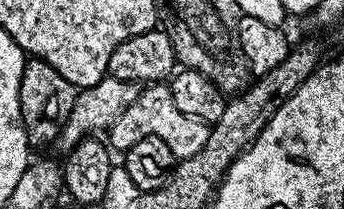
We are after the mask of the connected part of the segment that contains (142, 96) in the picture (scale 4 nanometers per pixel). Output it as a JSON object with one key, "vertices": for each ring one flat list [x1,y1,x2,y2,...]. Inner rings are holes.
{"vertices":[[154,83,143,88,139,92,136,103,132,103,132,107,128,107,128,111,124,111,124,115,120,115,120,119,116,119,116,123,110,125,108,145,111,150,125,151,140,140,156,136,171,148,175,159,181,159,188,155,196,155,196,151,204,147,209,134,210,125,207,122,201,121,199,117,193,117,190,113,185,113,176,103,176,99,172,99,169,84]]}

